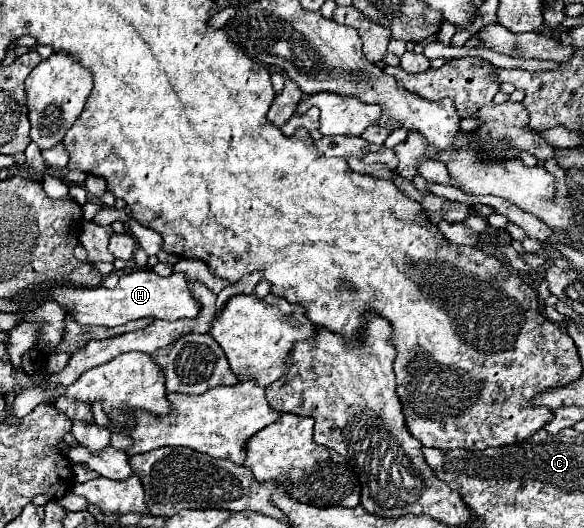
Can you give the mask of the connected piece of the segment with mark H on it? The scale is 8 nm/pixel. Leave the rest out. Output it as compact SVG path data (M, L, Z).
M137 270L119 278L113 290L105 286L97 288L75 288L75 286L55 286L47 292L47 300L55 300L61 306L69 308L69 314L81 324L89 326L121 326L129 320L137 318L161 318L161 320L179 320L179 318L195 318L201 310L197 298L189 290L189 280L185 274L157 276L153 270Z

